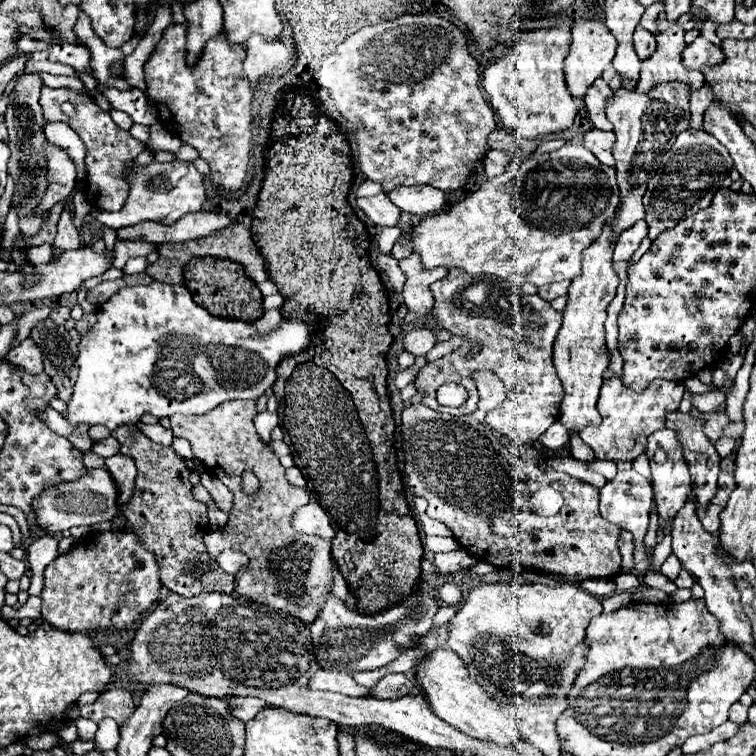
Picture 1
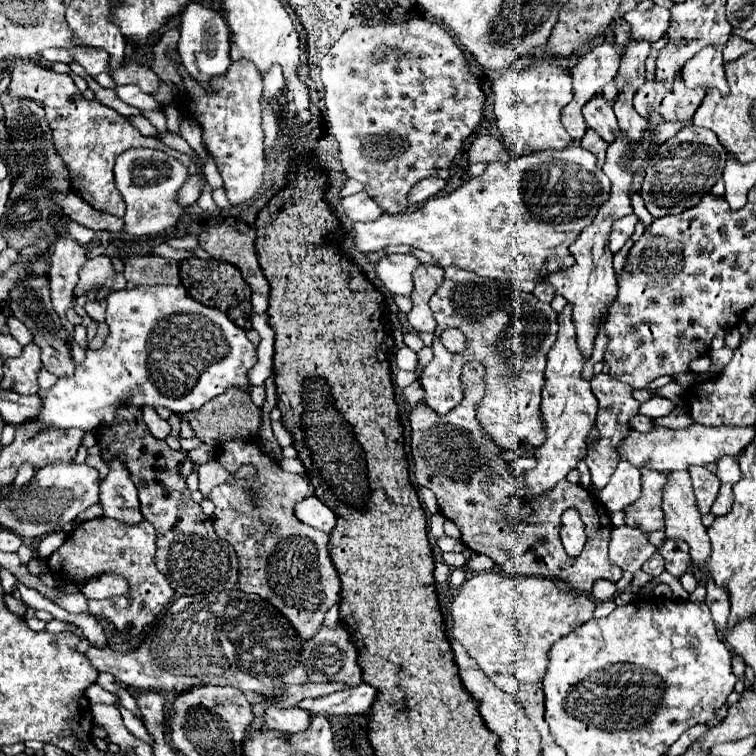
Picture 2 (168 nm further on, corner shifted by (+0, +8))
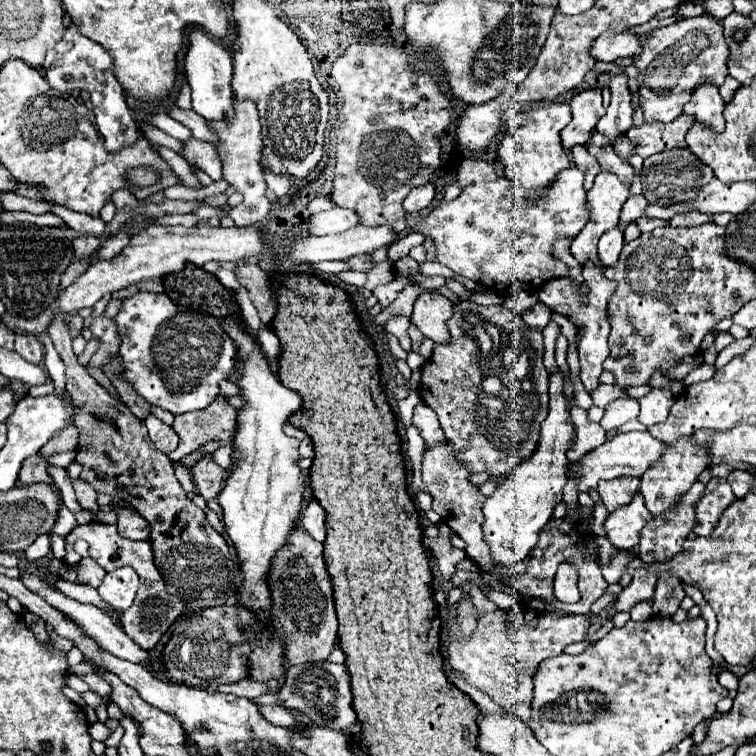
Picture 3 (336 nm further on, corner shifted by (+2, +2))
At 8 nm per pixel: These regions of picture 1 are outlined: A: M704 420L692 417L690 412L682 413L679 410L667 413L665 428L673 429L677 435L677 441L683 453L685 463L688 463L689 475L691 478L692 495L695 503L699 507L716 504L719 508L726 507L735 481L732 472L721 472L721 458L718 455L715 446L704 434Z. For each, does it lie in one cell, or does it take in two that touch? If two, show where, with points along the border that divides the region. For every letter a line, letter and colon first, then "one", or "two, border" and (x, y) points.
A: two, border (721, 472), (717, 478), (716, 492), (710, 501), (711, 503)

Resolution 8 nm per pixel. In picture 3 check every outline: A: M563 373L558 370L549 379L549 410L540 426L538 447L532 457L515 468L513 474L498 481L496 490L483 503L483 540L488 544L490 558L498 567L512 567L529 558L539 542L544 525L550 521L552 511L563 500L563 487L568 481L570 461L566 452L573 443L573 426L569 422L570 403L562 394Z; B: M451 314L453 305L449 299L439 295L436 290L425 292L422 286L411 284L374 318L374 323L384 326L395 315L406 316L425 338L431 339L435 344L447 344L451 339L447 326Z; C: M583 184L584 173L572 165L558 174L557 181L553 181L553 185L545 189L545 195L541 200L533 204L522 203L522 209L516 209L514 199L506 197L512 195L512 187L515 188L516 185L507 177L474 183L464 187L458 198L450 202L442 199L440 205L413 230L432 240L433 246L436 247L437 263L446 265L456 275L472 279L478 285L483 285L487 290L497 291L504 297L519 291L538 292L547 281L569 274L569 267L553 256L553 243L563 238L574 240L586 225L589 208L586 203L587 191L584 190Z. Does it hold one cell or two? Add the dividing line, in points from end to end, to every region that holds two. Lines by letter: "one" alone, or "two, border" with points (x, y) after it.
A: one
B: two, border (424, 292), (413, 302), (410, 317)
C: one

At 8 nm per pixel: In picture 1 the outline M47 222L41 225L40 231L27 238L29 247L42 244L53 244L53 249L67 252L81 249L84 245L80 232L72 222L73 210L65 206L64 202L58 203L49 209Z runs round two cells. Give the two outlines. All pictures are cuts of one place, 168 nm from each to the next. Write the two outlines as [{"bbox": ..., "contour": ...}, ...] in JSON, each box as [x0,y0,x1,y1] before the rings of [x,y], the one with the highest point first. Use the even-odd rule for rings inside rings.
[{"bbox":[27,202,65,247],"contour":[[[61,202],[49,209],[50,215],[49,218],[47,219],[47,222],[41,225],[40,231],[38,231],[36,235],[27,238],[27,243],[29,247],[42,245],[44,243],[45,244],[54,243],[54,238],[57,235],[58,220],[60,219],[62,210],[64,210],[64,208],[65,203]]]},{"bbox":[53,206,84,252],"contour":[[[65,206],[57,224],[57,235],[54,238],[53,249],[67,252],[81,249],[84,245],[80,232],[72,222],[73,210]]]}]

